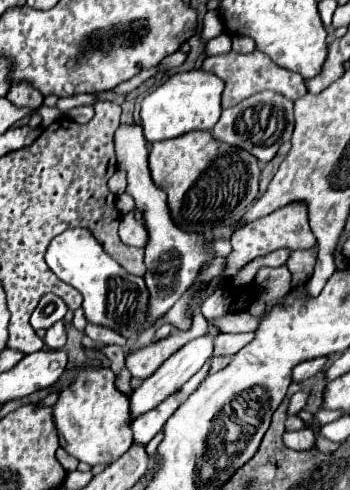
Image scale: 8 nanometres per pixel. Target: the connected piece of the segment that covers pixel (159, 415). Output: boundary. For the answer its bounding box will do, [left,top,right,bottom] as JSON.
[132,359,210,443]

